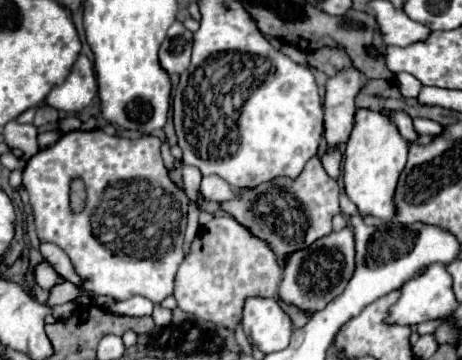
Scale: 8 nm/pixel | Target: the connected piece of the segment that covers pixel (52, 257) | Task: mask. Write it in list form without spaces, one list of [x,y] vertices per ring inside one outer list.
[[[40,244],[40,252],[42,252],[42,256],[58,270],[60,276],[64,276],[64,278],[70,280],[72,284],[80,286],[80,278],[78,278],[78,274],[76,274],[74,268],[72,268],[70,258],[68,258],[58,246],[54,246],[54,244]]]

